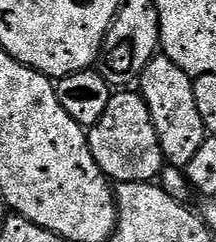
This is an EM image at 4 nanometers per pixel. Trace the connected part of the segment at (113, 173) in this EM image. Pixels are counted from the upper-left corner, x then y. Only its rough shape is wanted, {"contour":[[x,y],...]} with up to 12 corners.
{"contour":[[114,91],[87,135],[110,181],[148,184],[167,161],[140,91]]}

